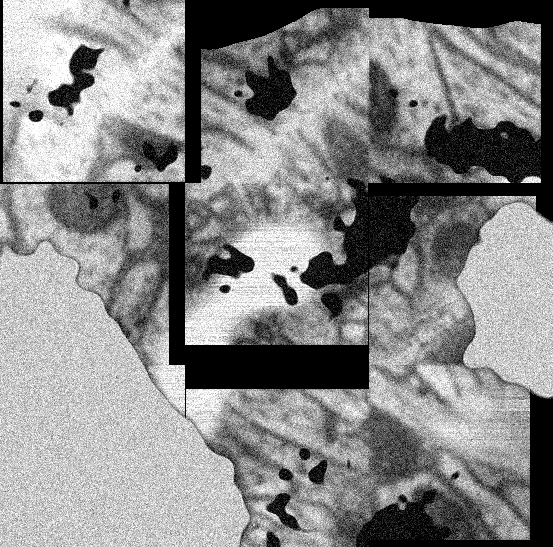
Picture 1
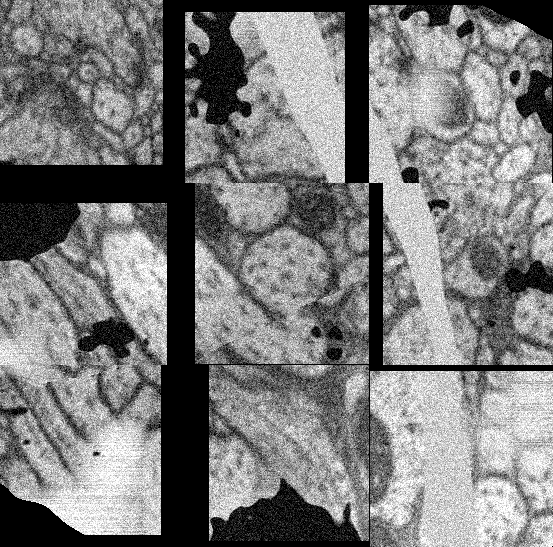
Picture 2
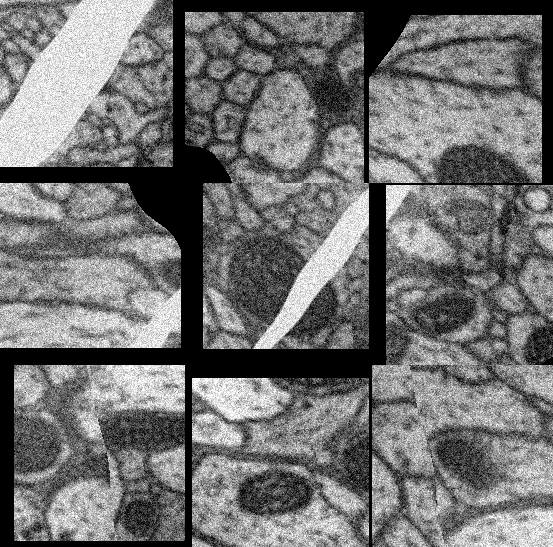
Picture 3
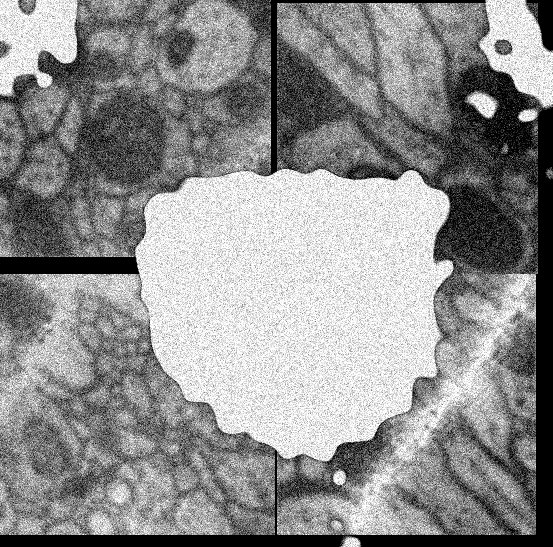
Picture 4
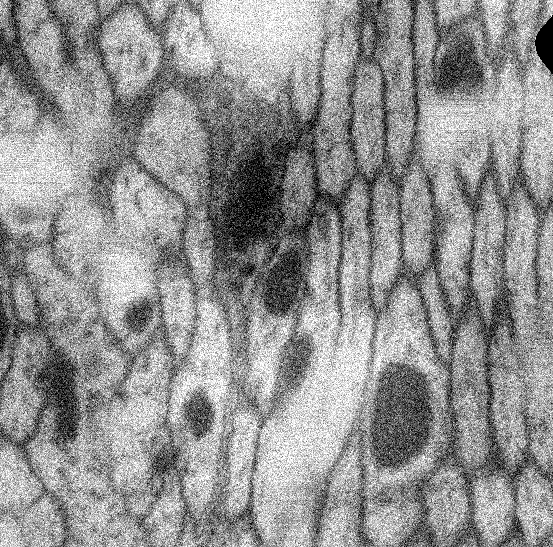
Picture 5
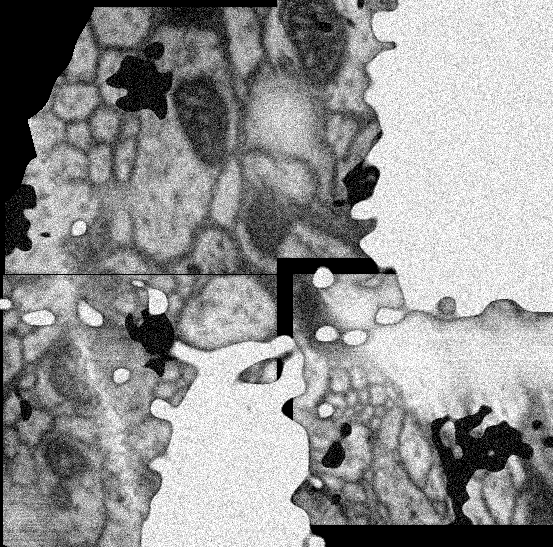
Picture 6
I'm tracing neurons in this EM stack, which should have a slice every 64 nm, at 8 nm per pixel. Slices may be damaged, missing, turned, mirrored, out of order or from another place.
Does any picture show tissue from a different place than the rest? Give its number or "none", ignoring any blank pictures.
5

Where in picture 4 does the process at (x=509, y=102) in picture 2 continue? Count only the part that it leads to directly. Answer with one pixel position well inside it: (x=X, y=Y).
(x=106, y=212)

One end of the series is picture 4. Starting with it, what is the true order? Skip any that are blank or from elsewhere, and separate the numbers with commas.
4, 3, 6, 1, 2

